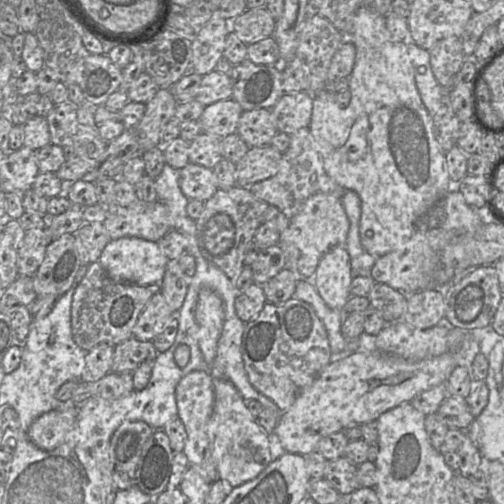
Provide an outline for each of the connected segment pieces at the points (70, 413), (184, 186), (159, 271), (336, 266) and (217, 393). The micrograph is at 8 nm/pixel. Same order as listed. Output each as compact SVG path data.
M69 406L40 415L28 429L29 440L42 450L55 449L73 429L77 414L77 407Z
M189 162L179 170L179 185L189 200L209 200L217 191L217 179L213 169Z
M124 237L111 239L98 262L113 281L148 286L162 281L168 259L157 242Z
M345 245L329 250L320 260L312 283L327 306L342 310L350 297L353 272Z
M214 378L214 405L207 434L218 478L232 488L256 478L272 461L271 436L259 426L245 399L226 378Z

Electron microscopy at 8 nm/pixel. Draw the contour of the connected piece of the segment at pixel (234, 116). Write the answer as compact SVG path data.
M232 98L221 100L204 107L199 123L203 132L224 138L237 133L243 112L244 110Z

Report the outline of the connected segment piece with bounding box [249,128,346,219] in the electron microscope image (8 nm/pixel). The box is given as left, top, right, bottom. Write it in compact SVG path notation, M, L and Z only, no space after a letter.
M309 128L300 129L290 135L289 147L282 154L281 167L277 174L251 185L249 190L257 199L277 207L287 218L295 216L303 203L313 194L326 193L342 197L346 191L325 172Z

